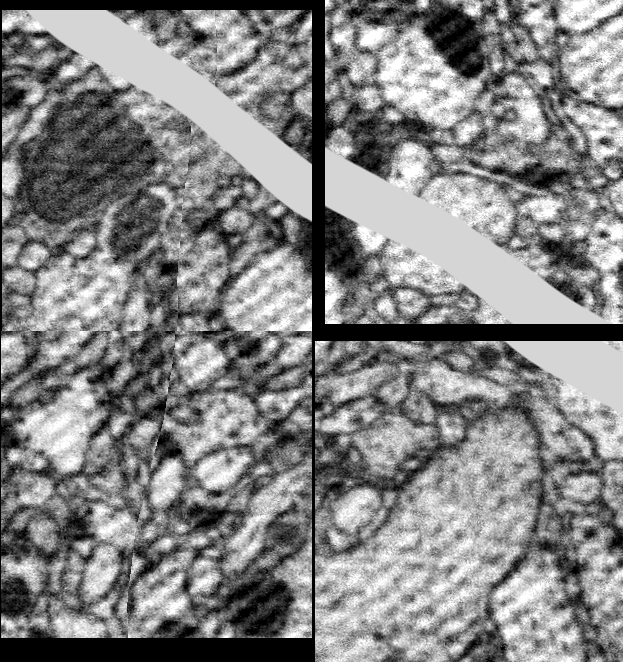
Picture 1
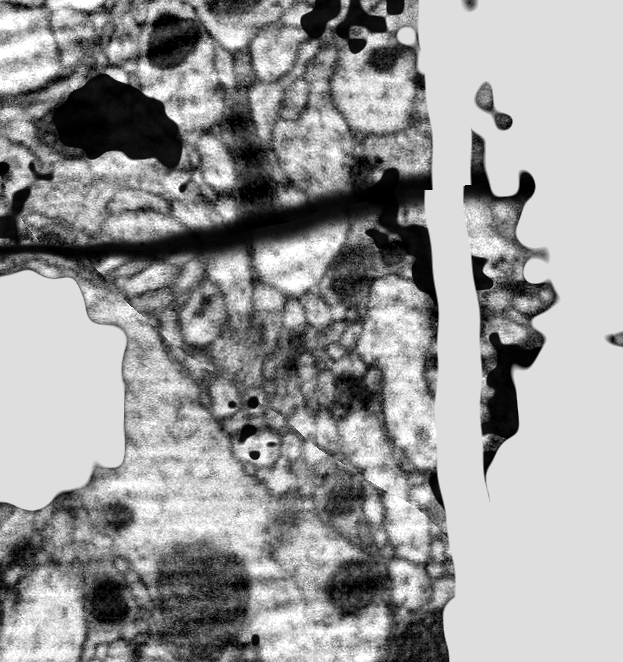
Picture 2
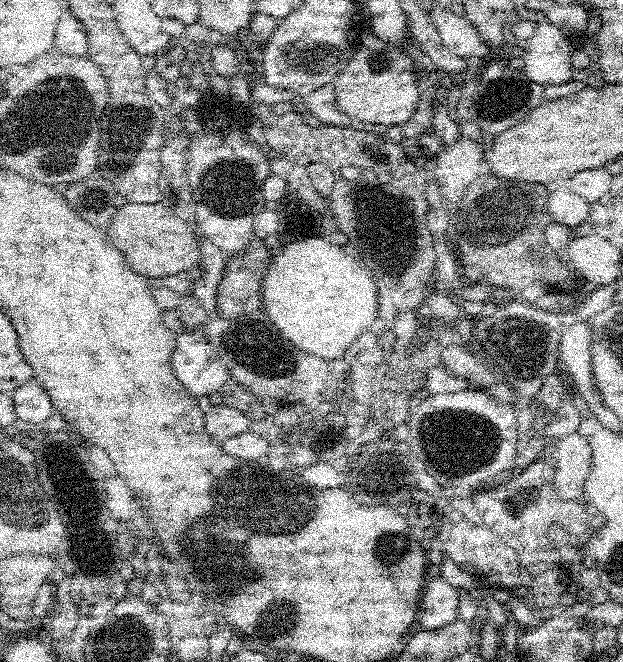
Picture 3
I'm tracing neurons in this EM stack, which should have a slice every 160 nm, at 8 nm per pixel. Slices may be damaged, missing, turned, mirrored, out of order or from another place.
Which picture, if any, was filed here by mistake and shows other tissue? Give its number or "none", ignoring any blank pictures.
none

